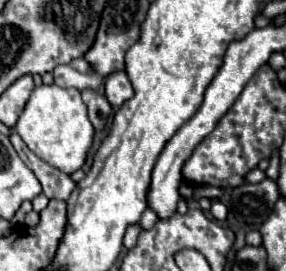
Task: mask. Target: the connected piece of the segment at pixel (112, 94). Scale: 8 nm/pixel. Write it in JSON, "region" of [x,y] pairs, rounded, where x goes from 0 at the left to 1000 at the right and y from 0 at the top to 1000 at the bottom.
{"region":[[[416,262],[416,269],[395,269],[395,277],[374,284],[374,299],[367,299],[367,358],[381,365],[381,380],[402,402],[423,395],[437,373],[451,373],[465,351],[472,351],[472,336],[465,336],[465,314],[458,314],[437,262]]]}

